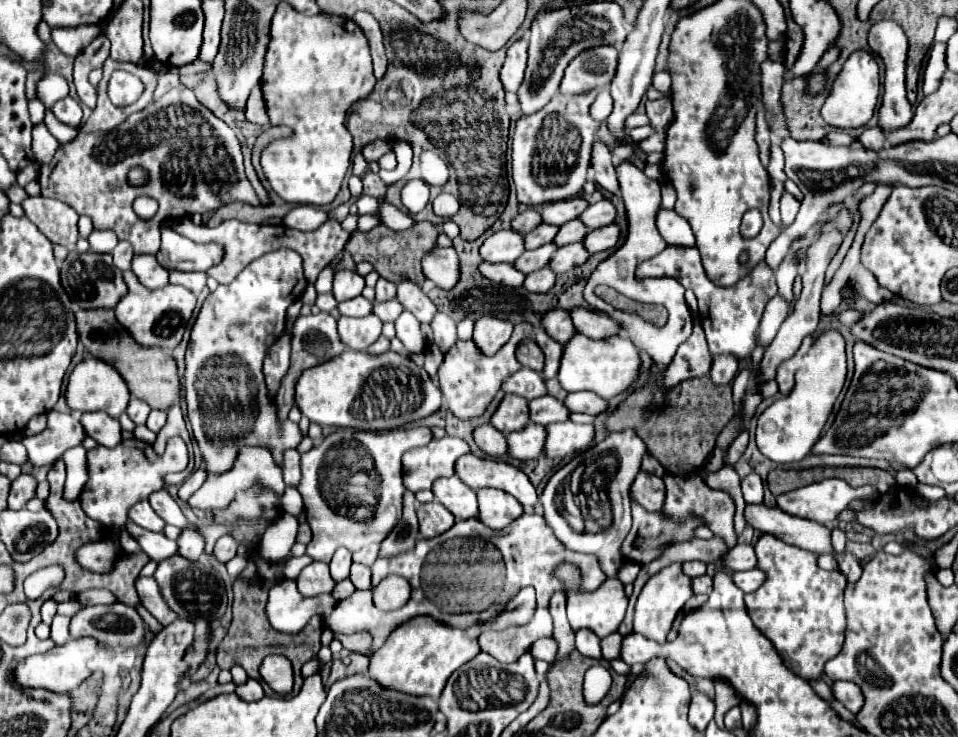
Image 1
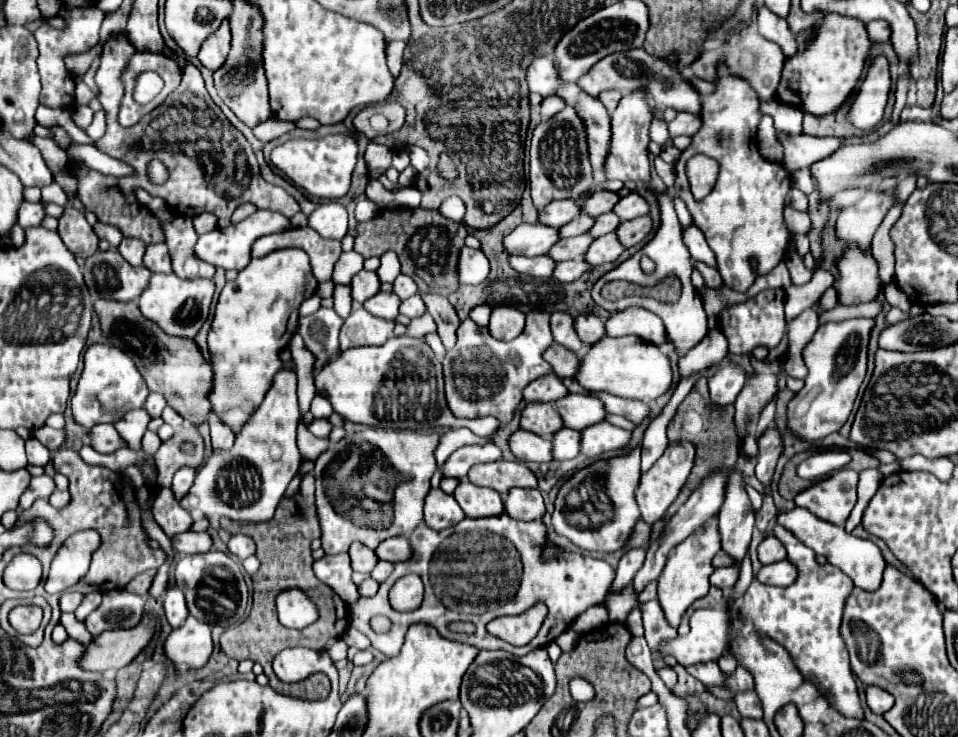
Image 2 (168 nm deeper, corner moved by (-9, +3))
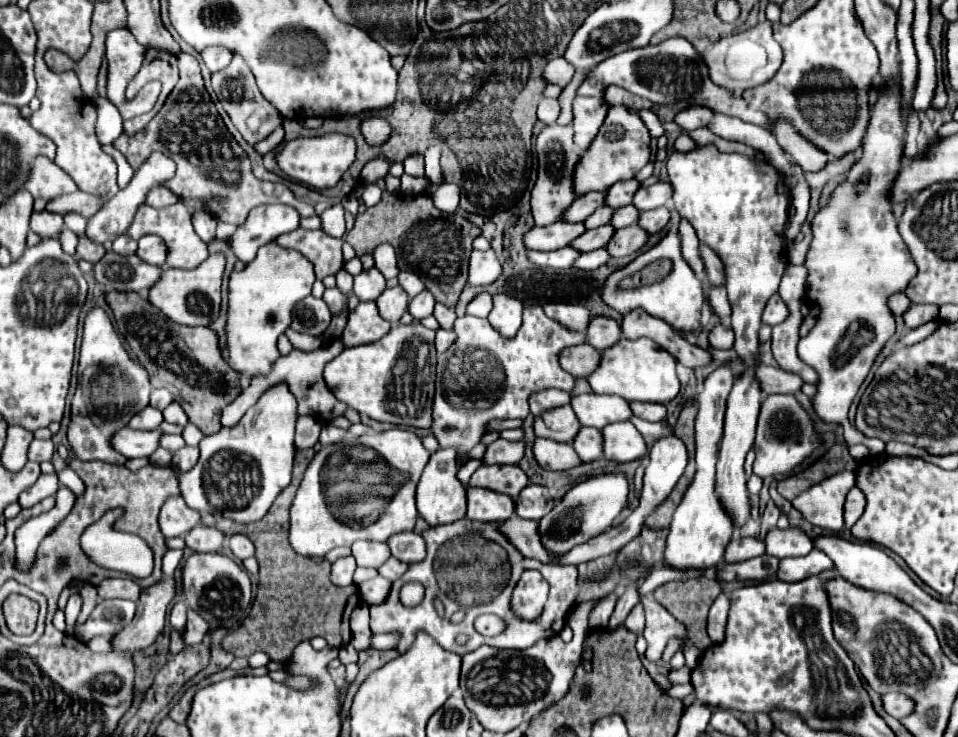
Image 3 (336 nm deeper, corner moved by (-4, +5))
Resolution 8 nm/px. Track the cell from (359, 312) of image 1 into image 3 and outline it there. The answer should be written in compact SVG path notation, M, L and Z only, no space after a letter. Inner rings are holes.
M401 286L387 288L381 294L381 298L377 298L377 306L379 306L381 318L389 320L391 324L397 324L399 318L403 316L403 312L409 306L409 296L407 296L407 292Z

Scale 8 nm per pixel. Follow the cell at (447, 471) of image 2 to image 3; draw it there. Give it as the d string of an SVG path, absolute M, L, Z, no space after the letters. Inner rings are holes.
M495 440L489 444L483 460L485 464L519 464L525 454L525 442L509 442L509 440Z

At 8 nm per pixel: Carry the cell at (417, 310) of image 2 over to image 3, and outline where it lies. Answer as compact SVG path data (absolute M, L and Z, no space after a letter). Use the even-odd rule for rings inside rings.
M425 290L425 292L421 292L419 296L415 296L415 298L411 300L409 312L411 312L411 316L413 316L415 320L423 320L423 318L427 318L427 316L433 314L435 302L437 302L435 296L433 296L429 290Z

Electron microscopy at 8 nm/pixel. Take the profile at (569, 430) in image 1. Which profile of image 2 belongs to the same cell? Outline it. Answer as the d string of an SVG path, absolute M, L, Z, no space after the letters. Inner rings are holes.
M608 422L592 424L580 430L580 454L588 458L604 458L620 454L628 448L630 432Z

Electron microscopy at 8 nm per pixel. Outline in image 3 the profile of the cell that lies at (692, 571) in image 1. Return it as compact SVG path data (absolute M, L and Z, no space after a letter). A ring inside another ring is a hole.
M733 538L725 550L725 562L743 562L765 554L765 540L761 538Z

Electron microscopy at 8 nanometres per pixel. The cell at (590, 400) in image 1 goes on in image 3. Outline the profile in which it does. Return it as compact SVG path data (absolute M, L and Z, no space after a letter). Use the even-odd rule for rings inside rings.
M631 402L633 406L633 414L649 420L649 422L663 422L667 416L667 408L665 404L655 404L655 402Z

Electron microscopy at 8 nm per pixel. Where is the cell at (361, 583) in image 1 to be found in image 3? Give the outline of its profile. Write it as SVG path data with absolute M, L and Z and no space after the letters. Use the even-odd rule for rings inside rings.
M389 558L381 568L379 568L379 574L389 578L389 580L397 580L401 578L405 572L409 570L409 564L407 562L401 562L397 558Z

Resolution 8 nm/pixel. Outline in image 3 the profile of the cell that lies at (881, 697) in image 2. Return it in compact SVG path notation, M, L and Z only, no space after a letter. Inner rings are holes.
M891 692L891 694L883 696L883 706L885 706L887 714L901 720L901 718L905 718L905 716L909 716L913 712L915 702L903 692Z

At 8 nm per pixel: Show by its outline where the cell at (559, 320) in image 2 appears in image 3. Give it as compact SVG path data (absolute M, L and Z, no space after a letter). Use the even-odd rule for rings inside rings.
M549 302L543 306L545 314L551 318L557 318L563 326L569 326L569 330L581 330L585 332L591 320L591 312L581 304L565 304L565 302Z

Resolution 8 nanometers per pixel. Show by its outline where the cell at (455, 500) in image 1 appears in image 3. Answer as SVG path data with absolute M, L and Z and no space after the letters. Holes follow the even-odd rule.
M467 488L467 518L479 522L503 522L515 512L515 498L485 488Z

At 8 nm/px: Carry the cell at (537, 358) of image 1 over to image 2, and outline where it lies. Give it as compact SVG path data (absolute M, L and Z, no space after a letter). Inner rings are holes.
M552 344L552 348L548 348L542 356L560 378L574 376L574 372L578 370L578 356L568 348L562 348L560 344Z

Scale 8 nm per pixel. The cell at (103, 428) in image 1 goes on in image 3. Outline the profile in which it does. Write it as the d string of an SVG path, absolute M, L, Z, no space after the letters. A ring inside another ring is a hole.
M147 406L147 408L139 410L139 412L131 418L129 426L137 428L137 430L153 430L153 428L157 428L161 422L163 422L163 414L161 414L157 408Z

